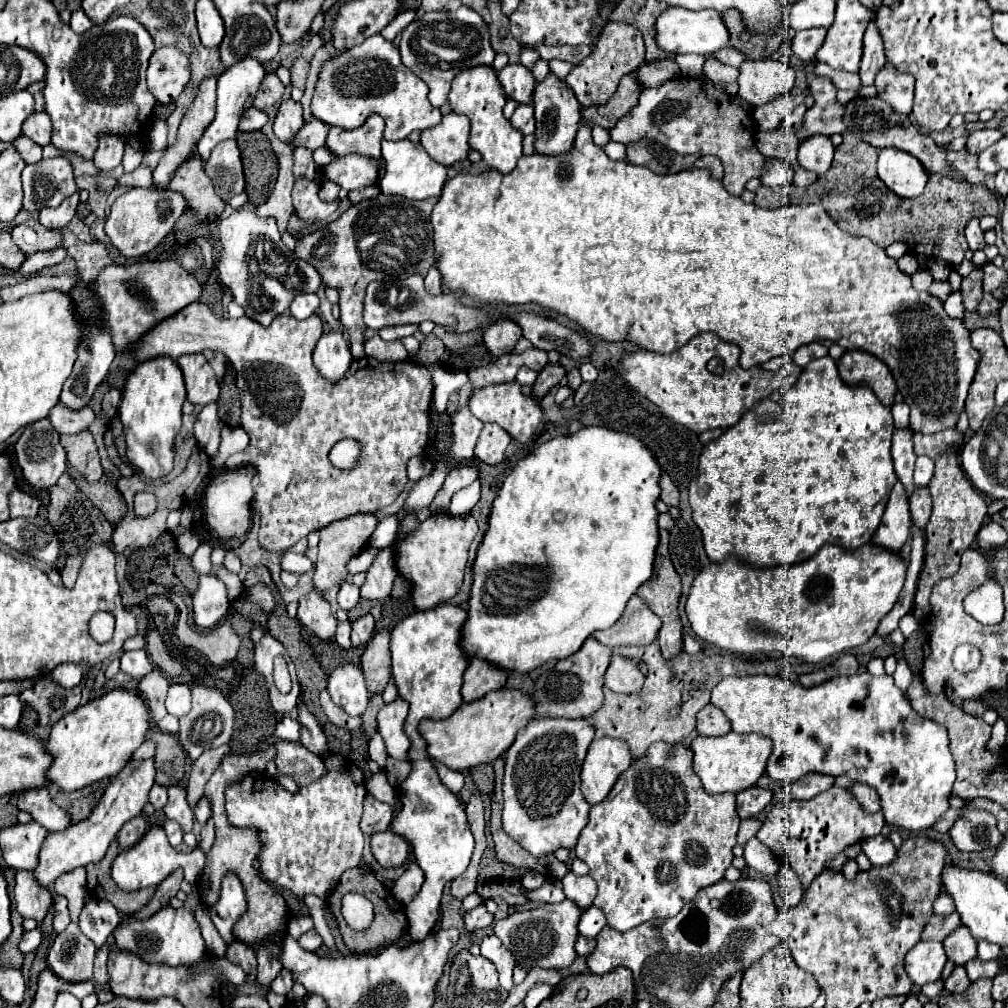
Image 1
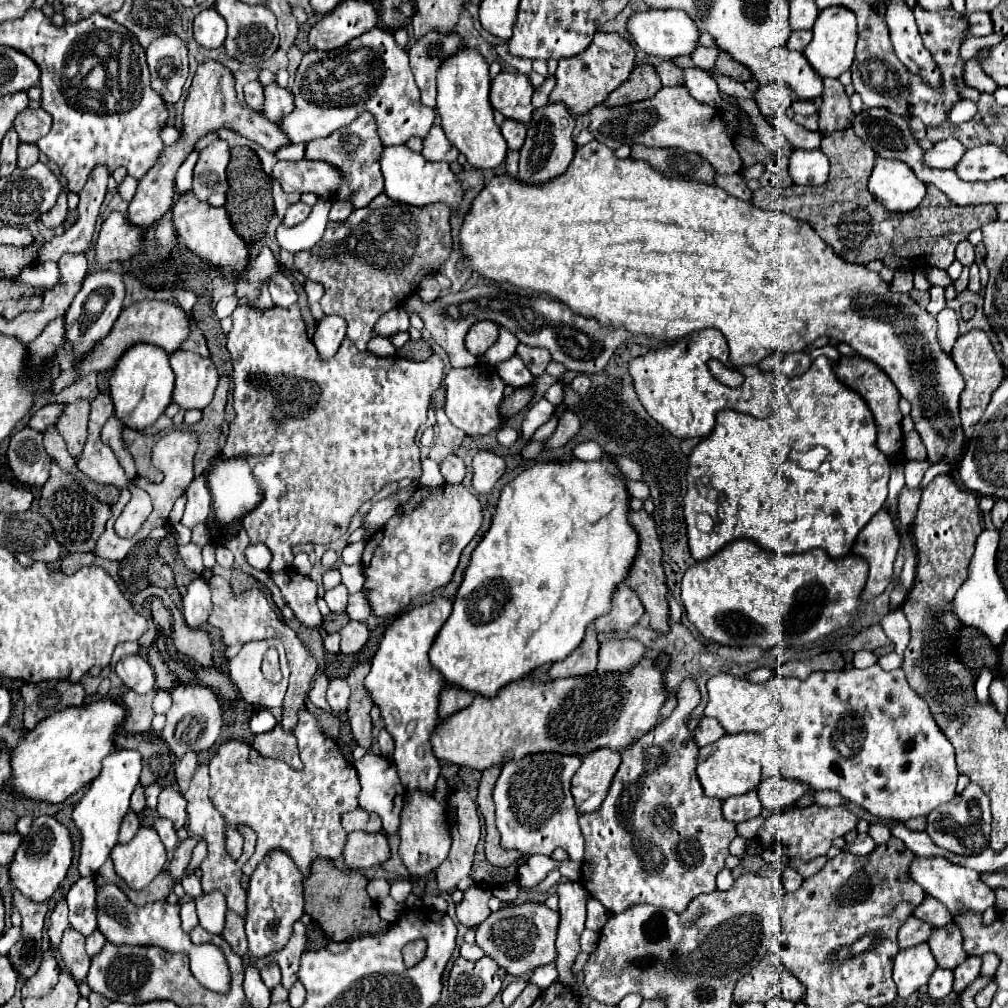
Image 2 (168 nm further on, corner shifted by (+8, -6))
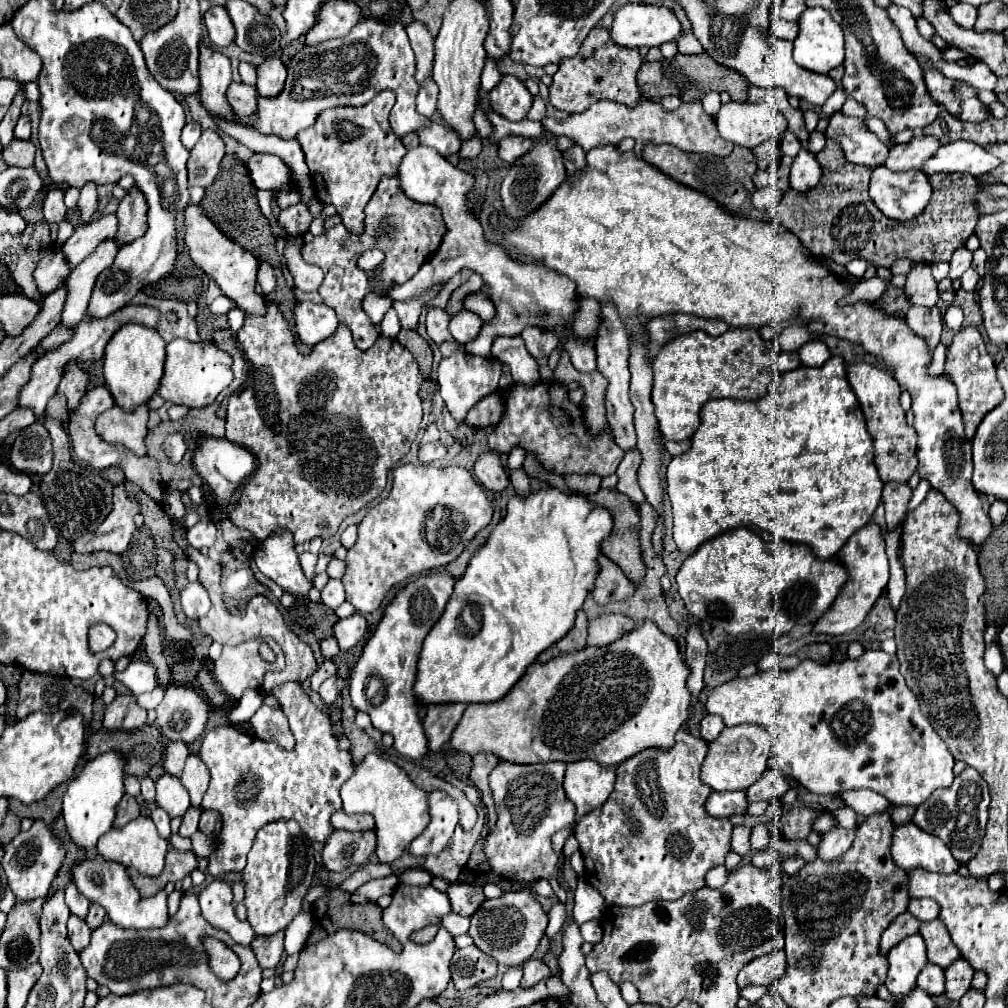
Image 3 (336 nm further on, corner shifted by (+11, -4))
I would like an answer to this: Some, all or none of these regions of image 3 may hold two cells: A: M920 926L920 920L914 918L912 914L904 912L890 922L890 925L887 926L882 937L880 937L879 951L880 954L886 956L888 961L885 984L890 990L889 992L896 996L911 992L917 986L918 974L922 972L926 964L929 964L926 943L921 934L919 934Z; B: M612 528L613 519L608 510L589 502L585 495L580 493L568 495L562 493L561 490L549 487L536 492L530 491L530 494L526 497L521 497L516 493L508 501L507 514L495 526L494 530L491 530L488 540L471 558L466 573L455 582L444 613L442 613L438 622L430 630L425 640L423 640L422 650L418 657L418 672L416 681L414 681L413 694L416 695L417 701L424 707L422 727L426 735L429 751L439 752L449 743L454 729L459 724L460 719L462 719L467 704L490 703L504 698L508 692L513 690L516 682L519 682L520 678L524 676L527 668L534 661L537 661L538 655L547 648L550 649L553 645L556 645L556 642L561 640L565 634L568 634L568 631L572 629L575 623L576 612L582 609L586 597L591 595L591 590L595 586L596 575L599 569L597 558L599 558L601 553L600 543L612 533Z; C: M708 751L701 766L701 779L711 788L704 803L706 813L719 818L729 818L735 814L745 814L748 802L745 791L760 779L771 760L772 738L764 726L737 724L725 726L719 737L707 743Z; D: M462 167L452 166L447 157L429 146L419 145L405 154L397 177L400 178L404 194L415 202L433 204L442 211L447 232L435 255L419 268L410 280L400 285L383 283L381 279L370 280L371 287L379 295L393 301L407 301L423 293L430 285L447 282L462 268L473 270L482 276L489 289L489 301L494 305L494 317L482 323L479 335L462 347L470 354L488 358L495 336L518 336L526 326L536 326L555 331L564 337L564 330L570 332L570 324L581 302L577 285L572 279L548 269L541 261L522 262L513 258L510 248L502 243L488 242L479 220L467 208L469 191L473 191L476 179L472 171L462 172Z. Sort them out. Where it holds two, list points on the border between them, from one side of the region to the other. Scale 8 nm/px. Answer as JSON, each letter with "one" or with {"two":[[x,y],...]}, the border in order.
{"A":{"two":[[918,933],[910,933],[903,937],[884,954]]},"B":{"two":[[465,705],[460,702],[450,702],[431,704],[424,708]]},"C":{"two":[[711,791],[736,789],[744,791]]},"D":"one"}

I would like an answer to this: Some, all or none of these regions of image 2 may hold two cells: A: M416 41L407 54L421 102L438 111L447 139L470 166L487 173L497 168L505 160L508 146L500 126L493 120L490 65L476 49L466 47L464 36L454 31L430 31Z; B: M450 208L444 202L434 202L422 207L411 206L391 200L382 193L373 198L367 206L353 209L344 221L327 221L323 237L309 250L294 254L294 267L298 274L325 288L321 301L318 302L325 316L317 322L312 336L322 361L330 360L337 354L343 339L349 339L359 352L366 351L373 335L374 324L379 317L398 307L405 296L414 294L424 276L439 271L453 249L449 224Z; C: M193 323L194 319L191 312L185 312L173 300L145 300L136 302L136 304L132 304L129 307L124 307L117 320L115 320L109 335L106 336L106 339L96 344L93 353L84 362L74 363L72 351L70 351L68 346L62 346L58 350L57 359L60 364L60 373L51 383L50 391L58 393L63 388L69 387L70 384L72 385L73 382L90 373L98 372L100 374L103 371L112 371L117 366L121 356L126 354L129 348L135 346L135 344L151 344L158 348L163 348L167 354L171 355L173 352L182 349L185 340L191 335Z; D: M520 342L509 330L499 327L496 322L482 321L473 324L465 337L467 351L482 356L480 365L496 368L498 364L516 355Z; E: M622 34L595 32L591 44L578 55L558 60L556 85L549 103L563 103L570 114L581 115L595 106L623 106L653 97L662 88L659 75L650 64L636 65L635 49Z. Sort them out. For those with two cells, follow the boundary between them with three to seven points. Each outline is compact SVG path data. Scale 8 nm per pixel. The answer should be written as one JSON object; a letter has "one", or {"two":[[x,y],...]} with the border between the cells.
{"A":{"two":[[465,47],[449,57],[438,68],[435,77],[435,109]]},"B":{"two":[[325,315],[335,314],[344,321],[346,324],[346,338]]},"C":"one","D":{"two":[[500,327],[496,341],[481,355]]},"E":{"two":[[635,64],[627,78],[602,104]]}}

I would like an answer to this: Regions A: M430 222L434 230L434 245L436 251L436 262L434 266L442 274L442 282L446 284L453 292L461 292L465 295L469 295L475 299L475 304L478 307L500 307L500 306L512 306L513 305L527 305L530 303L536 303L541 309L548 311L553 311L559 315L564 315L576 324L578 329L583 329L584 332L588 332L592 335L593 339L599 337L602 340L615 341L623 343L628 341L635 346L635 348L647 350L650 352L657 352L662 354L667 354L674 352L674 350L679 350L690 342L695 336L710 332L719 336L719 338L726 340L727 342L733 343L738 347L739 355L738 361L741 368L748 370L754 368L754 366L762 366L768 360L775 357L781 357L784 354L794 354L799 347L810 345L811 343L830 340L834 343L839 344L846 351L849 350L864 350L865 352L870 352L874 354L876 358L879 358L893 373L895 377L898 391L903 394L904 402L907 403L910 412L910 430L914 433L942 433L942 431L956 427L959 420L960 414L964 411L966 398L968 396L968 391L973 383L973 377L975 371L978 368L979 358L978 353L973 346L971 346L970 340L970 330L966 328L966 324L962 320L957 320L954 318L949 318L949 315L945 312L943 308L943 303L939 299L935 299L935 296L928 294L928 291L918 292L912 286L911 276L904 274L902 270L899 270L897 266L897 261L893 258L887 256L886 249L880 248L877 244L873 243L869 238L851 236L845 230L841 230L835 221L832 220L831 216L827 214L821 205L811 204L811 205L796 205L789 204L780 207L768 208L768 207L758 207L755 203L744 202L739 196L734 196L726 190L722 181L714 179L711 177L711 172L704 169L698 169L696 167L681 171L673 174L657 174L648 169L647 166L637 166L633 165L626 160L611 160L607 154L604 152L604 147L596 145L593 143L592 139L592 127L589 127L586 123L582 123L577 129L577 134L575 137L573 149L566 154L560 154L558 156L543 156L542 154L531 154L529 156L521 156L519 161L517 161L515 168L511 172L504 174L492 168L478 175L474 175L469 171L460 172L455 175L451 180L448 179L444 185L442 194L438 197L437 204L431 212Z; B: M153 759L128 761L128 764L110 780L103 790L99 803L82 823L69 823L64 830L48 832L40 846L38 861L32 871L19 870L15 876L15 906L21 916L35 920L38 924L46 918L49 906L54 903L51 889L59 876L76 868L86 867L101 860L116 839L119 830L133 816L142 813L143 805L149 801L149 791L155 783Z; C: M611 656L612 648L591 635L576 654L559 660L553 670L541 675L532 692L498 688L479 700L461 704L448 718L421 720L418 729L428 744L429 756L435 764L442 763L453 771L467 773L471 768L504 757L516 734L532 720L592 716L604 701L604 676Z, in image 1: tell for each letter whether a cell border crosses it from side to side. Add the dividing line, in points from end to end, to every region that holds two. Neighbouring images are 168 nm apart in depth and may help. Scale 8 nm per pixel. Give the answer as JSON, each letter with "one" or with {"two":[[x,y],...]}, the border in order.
{"A":"one","B":{"two":[[32,871],[34,879],[38,883],[50,888]]},"C":{"two":[[531,692],[535,701],[535,719]]}}

